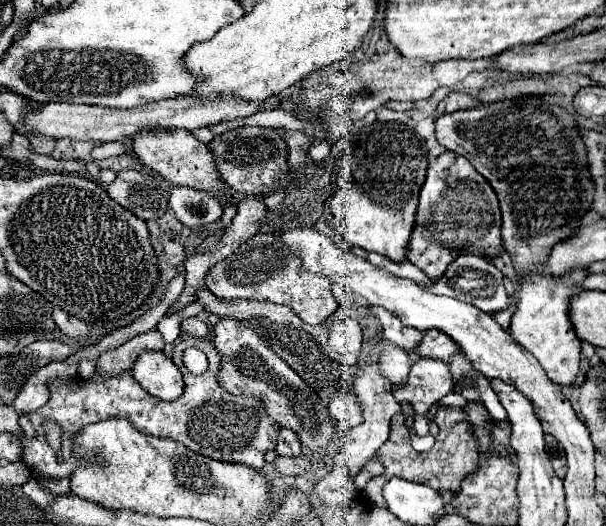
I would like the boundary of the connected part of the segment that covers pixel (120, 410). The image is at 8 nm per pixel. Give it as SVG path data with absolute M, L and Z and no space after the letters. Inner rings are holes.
M207 339L179 341L173 347L173 363L179 367L185 379L185 391L177 401L159 401L153 395L145 393L145 389L131 377L131 373L121 373L119 377L111 377L111 379L91 377L87 383L63 381L63 379L55 379L53 383L49 383L51 397L47 405L43 405L35 413L29 413L29 419L37 431L37 437L35 439L19 437L21 447L23 447L23 463L31 469L33 477L45 477L45 475L53 479L69 477L75 469L75 457L71 455L73 435L81 427L95 423L95 421L103 421L107 417L129 419L137 429L145 433L153 433L157 437L171 437L179 443L185 443L189 449L199 451L211 459L243 463L253 469L263 467L265 465L263 455L275 449L279 427L277 423L273 423L273 419L269 419L259 399L227 395L223 387L219 387L217 371L221 365L221 357L217 355L217 351L213 351L213 343ZM187 347L197 347L207 355L209 367L203 375L193 375L185 369L183 351ZM47 421L55 421L63 429L59 453L55 453L55 449L51 449L47 443L47 433L43 429L43 423Z

